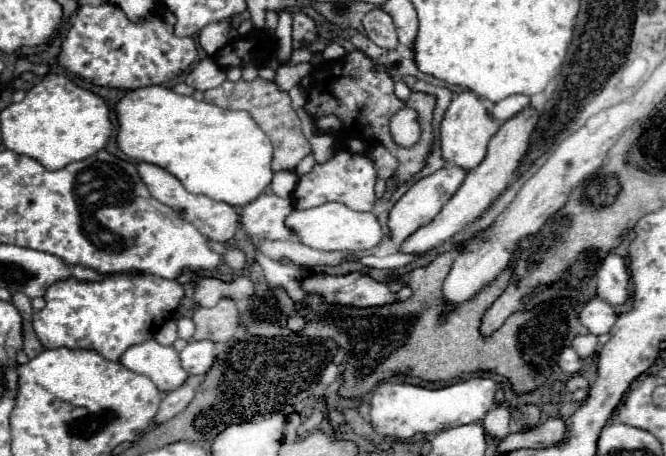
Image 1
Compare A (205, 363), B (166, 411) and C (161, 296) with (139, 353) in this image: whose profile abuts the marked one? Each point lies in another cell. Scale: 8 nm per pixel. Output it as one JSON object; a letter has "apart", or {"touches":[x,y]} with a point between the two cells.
{"A":{"touches":[181,364]},"B":{"touches":[178,387]},"C":{"touches":[133,345]}}

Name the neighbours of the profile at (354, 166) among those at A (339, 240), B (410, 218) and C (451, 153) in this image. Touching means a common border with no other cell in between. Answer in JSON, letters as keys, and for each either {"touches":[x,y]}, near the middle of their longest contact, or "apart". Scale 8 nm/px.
{"A":{"touches":[338,202]},"B":"apart","C":"apart"}

